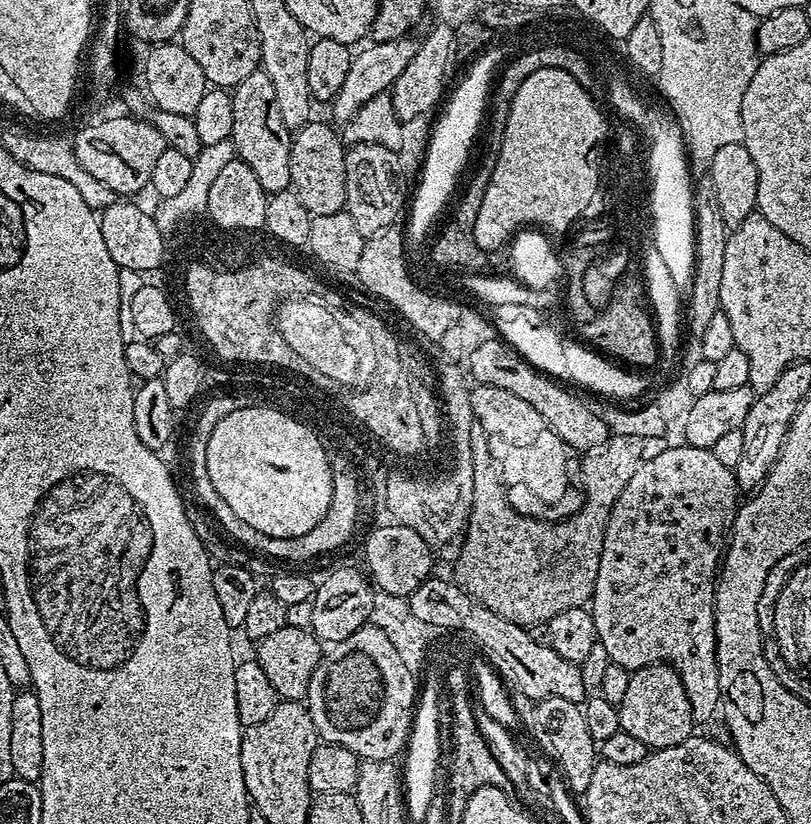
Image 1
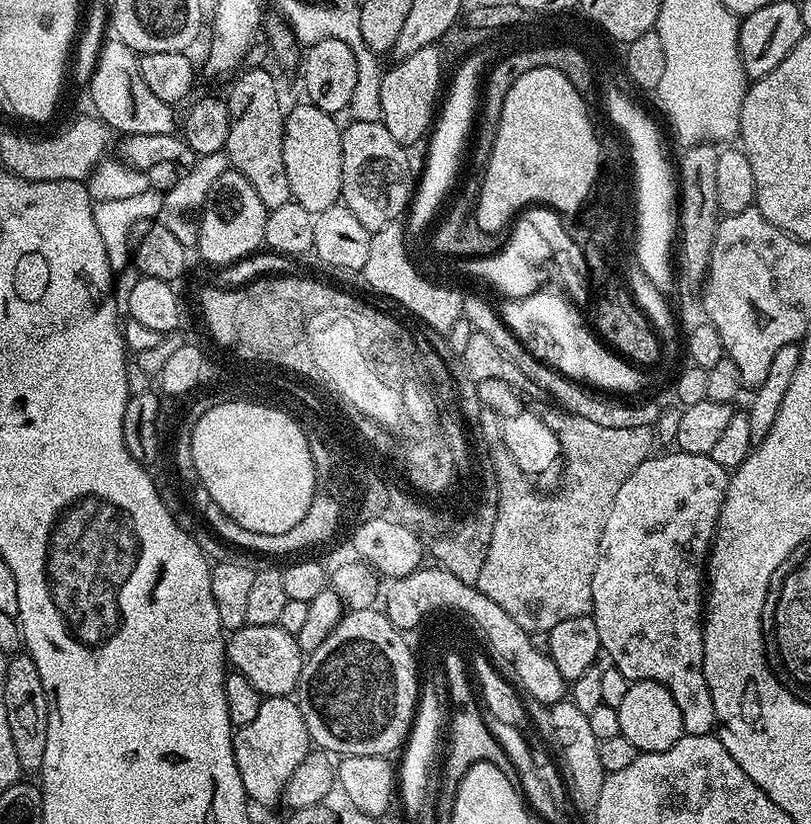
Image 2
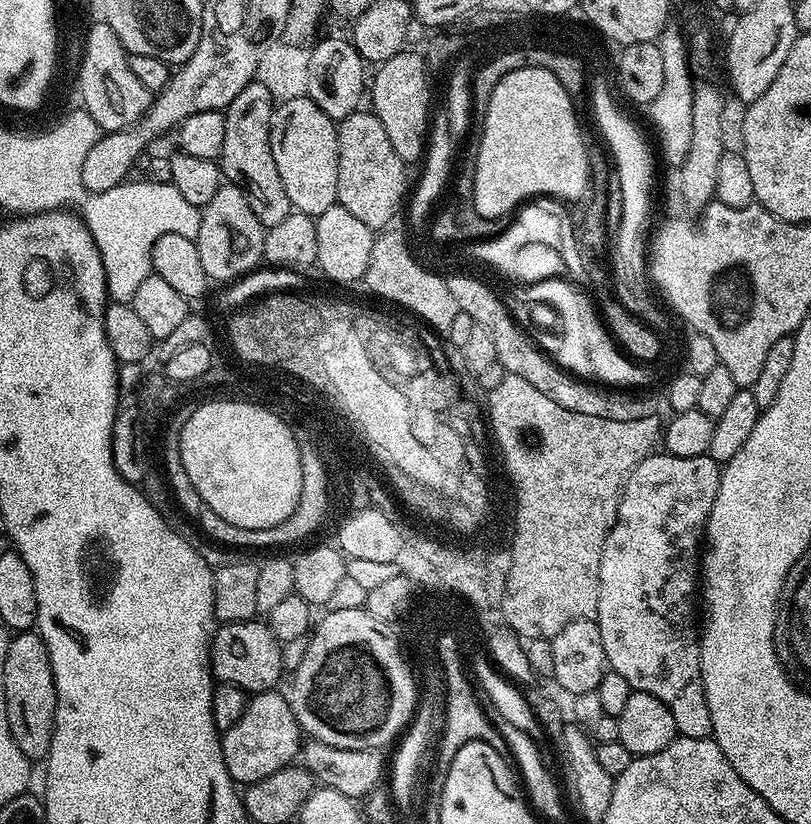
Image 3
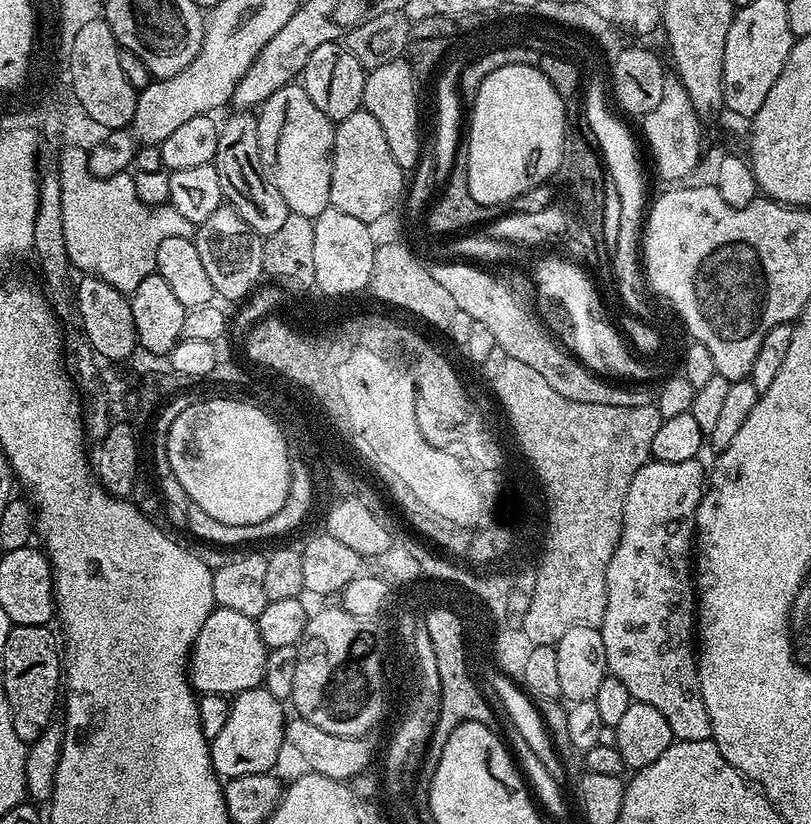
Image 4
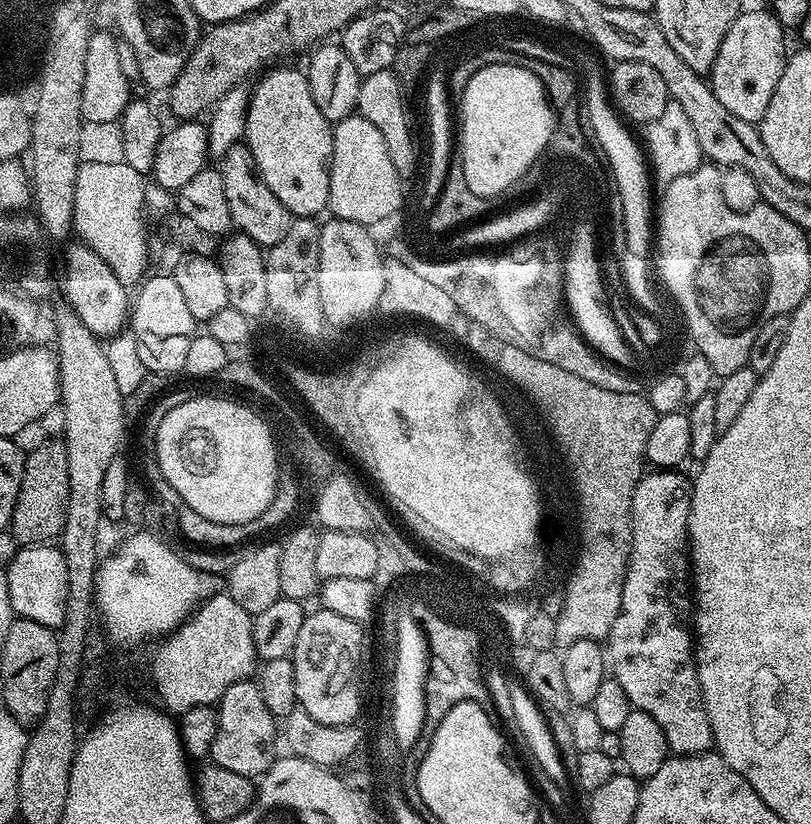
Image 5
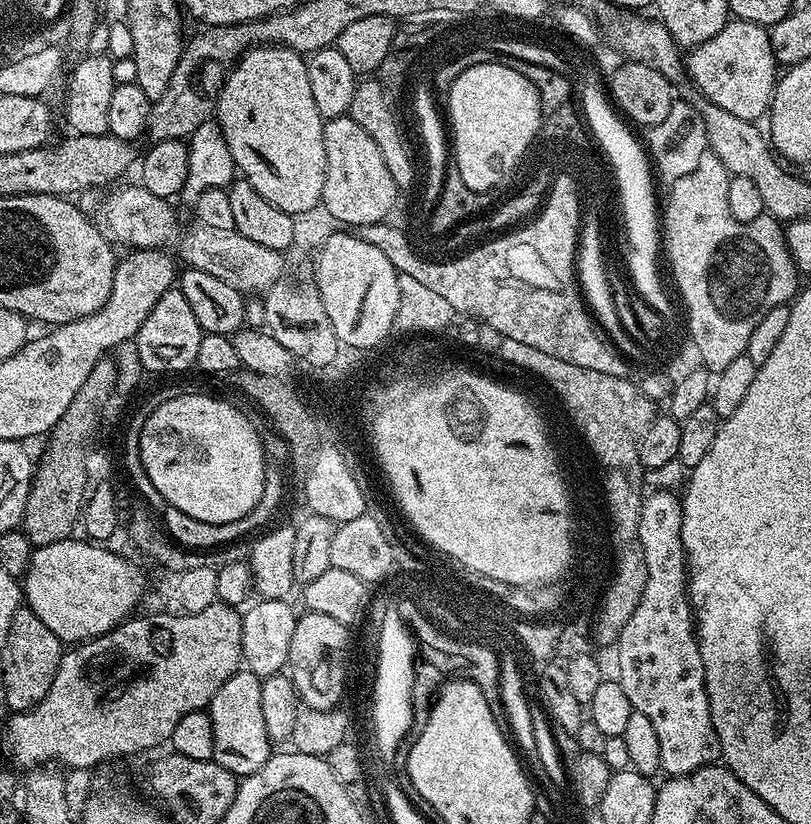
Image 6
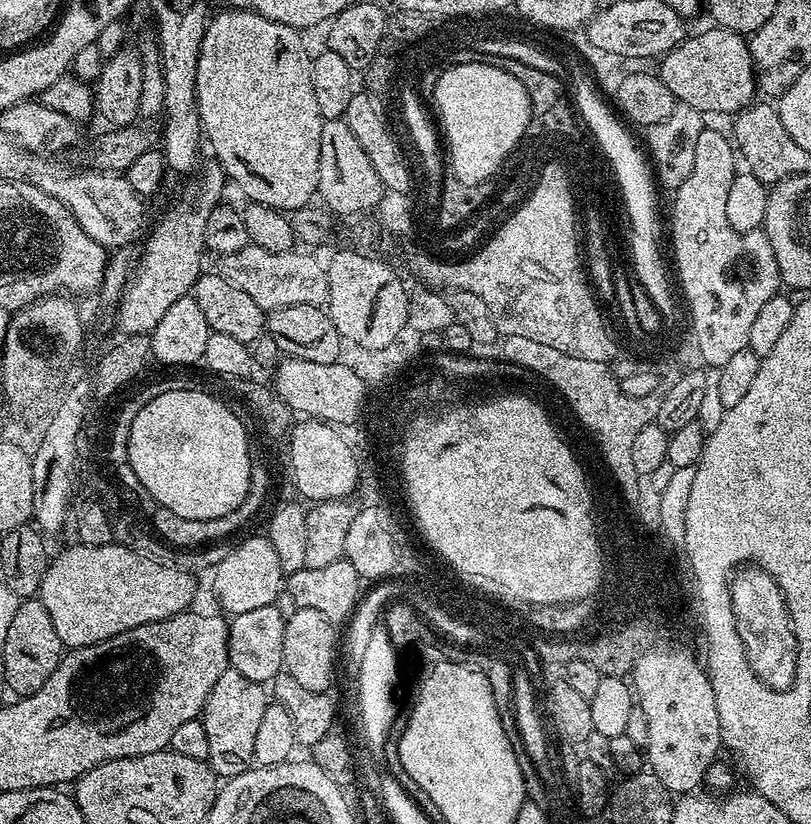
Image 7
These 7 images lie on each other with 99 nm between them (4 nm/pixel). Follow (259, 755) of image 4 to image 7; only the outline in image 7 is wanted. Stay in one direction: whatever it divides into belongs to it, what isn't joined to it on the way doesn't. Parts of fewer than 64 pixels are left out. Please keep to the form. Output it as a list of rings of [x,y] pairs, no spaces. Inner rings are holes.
[[[230,666],[222,678],[214,682],[214,690],[210,690],[210,698],[204,703],[202,719],[206,726],[206,738],[210,742],[207,762],[218,777],[231,778],[253,767],[254,738],[269,703],[270,696],[265,685],[250,682],[250,678],[238,674],[238,670]]]

